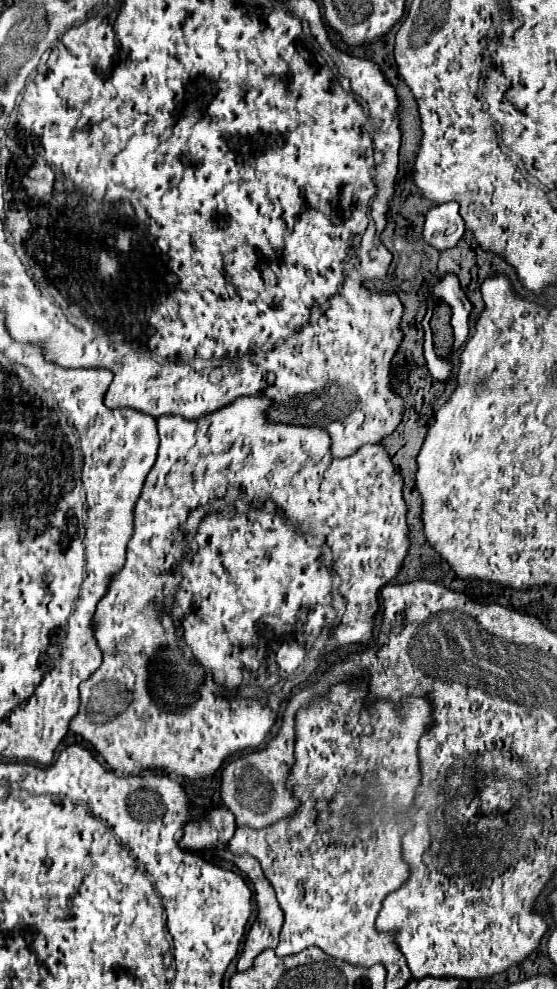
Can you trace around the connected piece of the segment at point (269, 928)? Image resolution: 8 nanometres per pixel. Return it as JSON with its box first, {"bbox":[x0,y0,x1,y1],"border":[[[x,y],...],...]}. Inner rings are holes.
{"bbox":[232,855,282,971],"border":[[[232,855],[232,861],[234,865],[248,877],[248,881],[252,883],[254,887],[254,905],[256,905],[256,919],[254,923],[250,925],[250,931],[246,933],[246,941],[244,941],[244,949],[242,949],[242,955],[238,959],[238,971],[246,971],[254,957],[260,955],[260,951],[264,949],[276,949],[278,945],[278,935],[280,935],[280,927],[282,927],[282,911],[278,909],[278,901],[276,901],[276,895],[274,895],[274,889],[272,885],[268,883],[268,879],[264,877],[262,869],[260,869],[260,863],[252,857],[252,855]]]}

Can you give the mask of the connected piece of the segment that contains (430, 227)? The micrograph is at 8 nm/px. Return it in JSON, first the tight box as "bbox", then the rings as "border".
{"bbox":[422,203,464,251],"border":[[[442,203],[432,207],[426,215],[422,239],[438,251],[454,247],[464,233],[464,221],[458,209],[458,203]]]}

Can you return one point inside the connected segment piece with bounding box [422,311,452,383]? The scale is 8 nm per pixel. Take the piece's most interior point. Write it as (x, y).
(440, 369)

